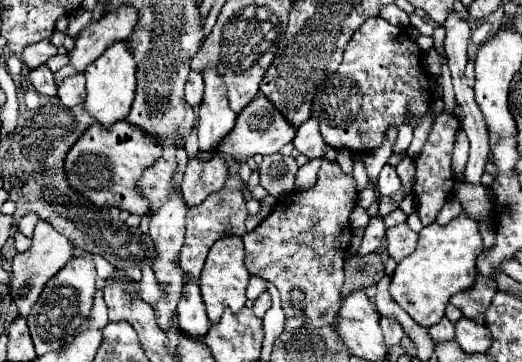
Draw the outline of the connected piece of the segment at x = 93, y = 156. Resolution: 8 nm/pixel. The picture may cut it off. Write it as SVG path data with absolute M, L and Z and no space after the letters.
M121 120L113 128L103 128L97 124L89 126L67 152L63 168L69 186L95 206L117 206L141 216L147 214L149 204L133 190L133 186L141 176L141 170L145 170L153 158L157 158L157 142L149 142L141 130Z

